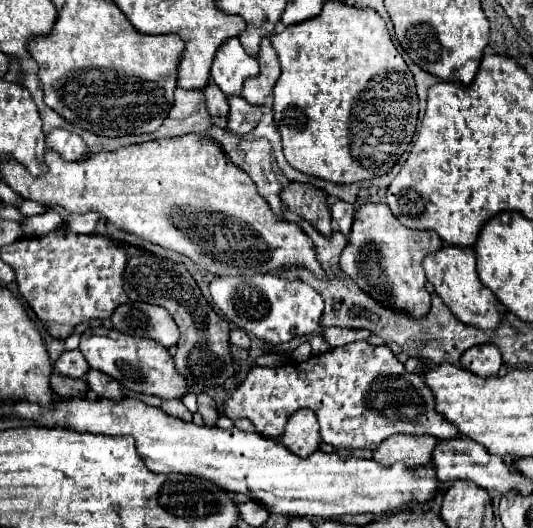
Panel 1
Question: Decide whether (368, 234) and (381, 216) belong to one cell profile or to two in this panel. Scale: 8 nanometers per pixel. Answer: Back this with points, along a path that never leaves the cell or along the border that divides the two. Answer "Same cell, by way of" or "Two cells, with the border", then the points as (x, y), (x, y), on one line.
Same cell, by way of (377, 226)

